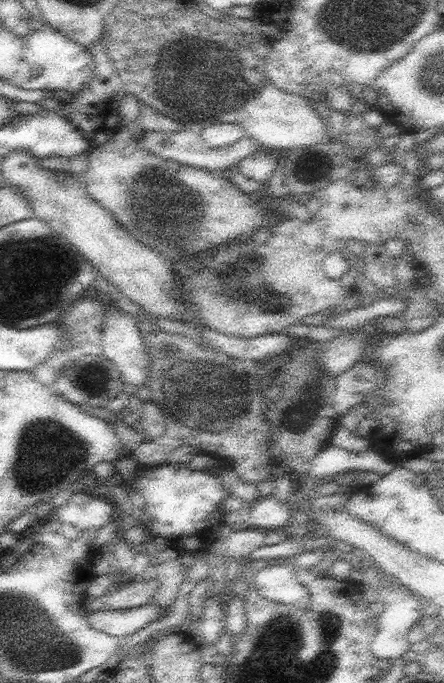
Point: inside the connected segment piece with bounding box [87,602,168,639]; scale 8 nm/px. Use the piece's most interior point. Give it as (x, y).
(120, 623)

